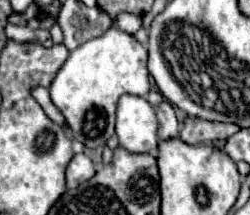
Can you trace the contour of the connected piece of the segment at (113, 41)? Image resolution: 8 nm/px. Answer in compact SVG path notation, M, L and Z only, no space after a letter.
M116 27L106 29L100 37L94 37L90 41L82 43L80 47L76 47L70 53L70 57L60 67L58 75L54 77L54 81L50 85L50 97L52 97L52 103L64 113L64 117L78 141L82 141L86 147L102 147L110 139L110 135L114 135L114 113L116 113L116 103L118 103L120 95L124 95L124 93L132 93L138 97L148 95L150 73L146 69L146 59L148 59L146 47L142 43L138 43L134 35L120 31Z

